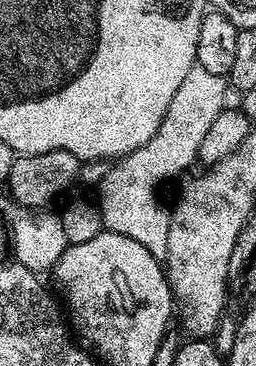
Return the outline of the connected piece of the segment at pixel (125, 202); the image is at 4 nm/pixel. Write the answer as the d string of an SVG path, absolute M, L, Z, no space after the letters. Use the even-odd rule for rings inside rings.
M194 65L188 76L184 76L180 88L176 88L176 96L172 96L172 104L168 104L168 112L164 112L164 120L160 120L160 128L156 128L156 136L152 136L148 144L140 144L140 148L117 159L107 169L104 180L98 182L96 201L106 230L128 236L144 244L152 256L165 259L171 207L162 203L162 185L177 174L185 175L185 170L198 162L200 144L204 144L208 128L216 121L216 116L227 109L226 90L227 79L216 72L208 72L203 66Z

